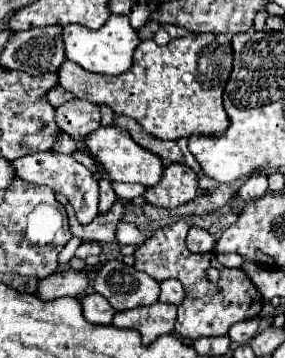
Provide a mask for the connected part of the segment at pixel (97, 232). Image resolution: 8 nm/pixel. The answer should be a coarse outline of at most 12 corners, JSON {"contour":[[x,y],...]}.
{"contour":[[122,201],[88,225],[78,225],[65,205],[70,231],[82,241],[116,241],[116,225],[124,215]]}

